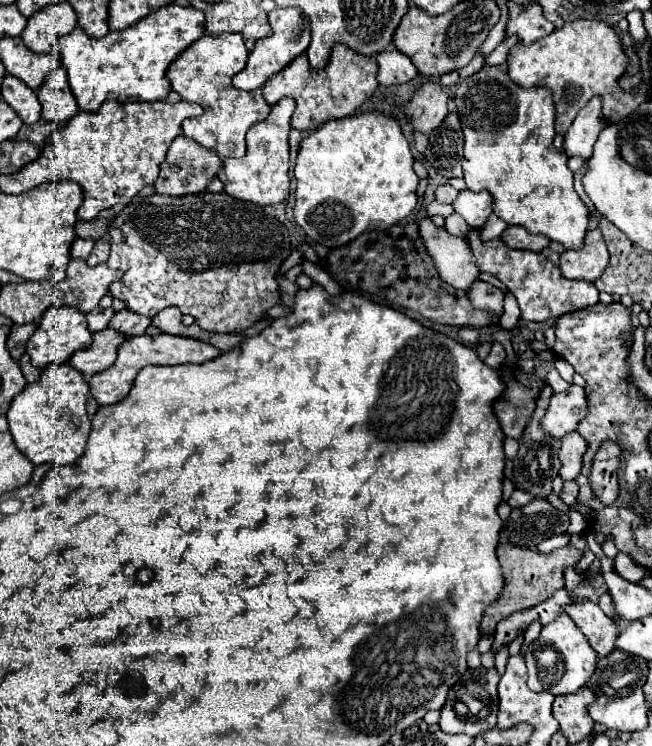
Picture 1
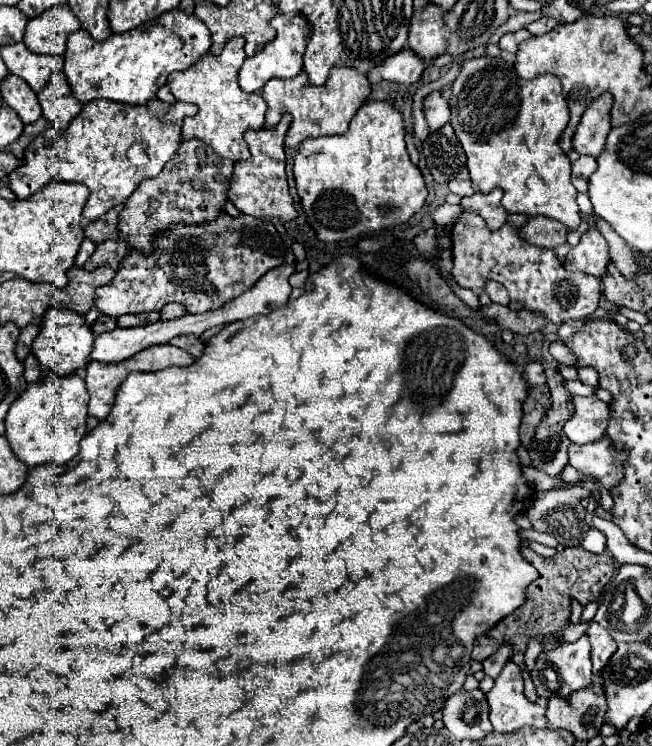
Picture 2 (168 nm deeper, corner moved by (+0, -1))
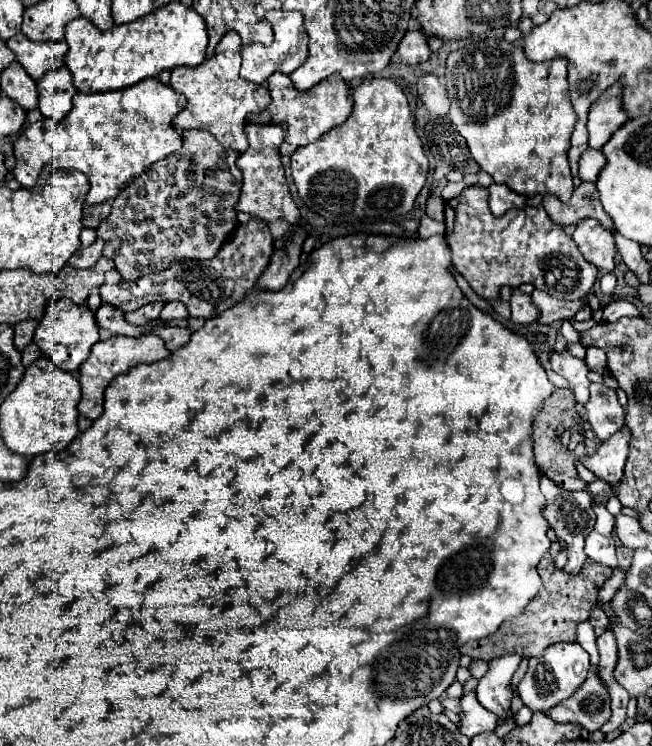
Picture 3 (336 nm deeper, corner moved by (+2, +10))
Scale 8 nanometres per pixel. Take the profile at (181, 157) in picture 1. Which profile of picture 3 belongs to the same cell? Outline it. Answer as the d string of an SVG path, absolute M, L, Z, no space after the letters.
M188 130L182 136L184 144L180 152L158 160L144 172L132 180L120 196L116 196L112 204L112 212L98 226L98 236L106 242L104 256L114 260L116 270L122 274L122 280L136 280L150 272L160 272L168 268L170 262L176 260L208 260L214 258L218 248L228 240L232 230L236 228L236 202L242 188L242 172L236 166L238 152L220 146L208 132L204 130Z

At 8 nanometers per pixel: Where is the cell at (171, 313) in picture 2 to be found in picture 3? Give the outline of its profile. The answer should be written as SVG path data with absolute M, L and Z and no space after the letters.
M172 300L172 302L164 302L164 308L162 308L162 316L160 318L164 318L164 320L184 320L188 316L188 312L186 312L186 306L184 306L184 302L180 302L180 300Z

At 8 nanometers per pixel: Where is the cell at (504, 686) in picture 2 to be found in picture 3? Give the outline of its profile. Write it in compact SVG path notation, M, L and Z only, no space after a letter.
M510 654L500 656L496 660L490 660L490 670L480 678L480 684L476 688L478 702L494 712L498 718L506 718L510 714L512 706L512 674L518 670L522 656Z

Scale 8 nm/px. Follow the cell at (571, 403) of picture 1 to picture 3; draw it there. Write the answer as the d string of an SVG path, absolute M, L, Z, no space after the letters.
M590 384L590 400L584 404L584 410L600 440L610 438L624 426L624 408L618 404L616 392L606 384Z

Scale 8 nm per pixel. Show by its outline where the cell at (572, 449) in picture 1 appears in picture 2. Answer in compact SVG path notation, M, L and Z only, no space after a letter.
M608 437L588 445L572 443L568 447L568 457L570 465L580 473L598 477L606 491L612 491L624 479L624 461L628 459L628 455L626 451L616 449Z

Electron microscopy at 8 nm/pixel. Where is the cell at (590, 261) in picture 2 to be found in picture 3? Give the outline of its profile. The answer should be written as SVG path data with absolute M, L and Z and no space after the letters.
M584 218L576 224L572 234L576 246L580 246L580 254L594 264L602 272L612 272L616 244L614 236L594 218Z

